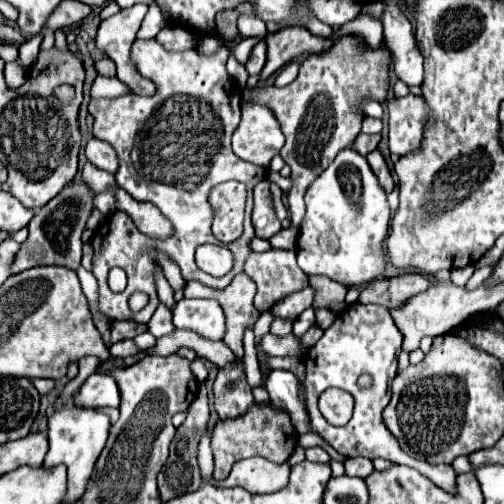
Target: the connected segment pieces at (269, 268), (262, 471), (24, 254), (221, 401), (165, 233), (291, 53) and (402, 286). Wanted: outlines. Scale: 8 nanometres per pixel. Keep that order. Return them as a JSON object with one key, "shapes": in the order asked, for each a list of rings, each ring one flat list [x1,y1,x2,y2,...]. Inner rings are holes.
{"shapes":[[[270,249,266,253,250,253,244,273,258,285,254,305,260,313,268,311,278,299,308,285,308,275,298,269,296,251]],[[250,457,236,461,226,481,210,481,220,487,242,485,250,493,276,493,288,485,290,479,288,463,272,463,262,457]],[[72,181,62,189,58,197,54,197,50,203,46,203,40,211,34,213,28,229,28,239,22,243,20,251,14,257,12,263,12,273,22,273,32,267,40,265,60,265,76,271,80,267,80,257,82,257,82,241,80,235,86,229,86,219,90,217,92,211,92,191,82,183,82,181]],[[242,363,226,365,226,369,218,371,214,381,214,409,220,421,242,417,254,403,256,401,250,385,246,383]],[[116,191,116,209,132,217,134,225,142,229,144,235,154,239,166,239,172,235,172,223,150,202,134,201,126,191]],[[304,27,280,29,278,33,268,35,264,41,268,51,266,51,266,65,260,73,260,81,266,81,272,73,276,73,280,67,290,63,292,59,300,55,322,53,326,51,326,47,332,45,332,41,316,37]],[[408,273,402,277,376,279,368,283,360,293,360,303,374,303,386,309,398,309,410,297,426,291,430,287,430,277,422,273]]]}

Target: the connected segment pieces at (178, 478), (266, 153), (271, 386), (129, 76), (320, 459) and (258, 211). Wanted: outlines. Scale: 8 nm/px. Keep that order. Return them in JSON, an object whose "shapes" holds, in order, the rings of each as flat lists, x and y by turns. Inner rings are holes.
{"shapes":[[[202,383,198,397,188,409,188,417,184,425,176,429,176,437,172,439,172,445,170,445,170,457,158,475,158,489,160,489,162,501,170,501,174,497,192,493,200,487,200,469,198,469,196,455,198,455,198,441,206,431,206,423,208,423,208,391,206,391,206,385]],[[258,103,242,105,242,121,232,135,234,153,248,163,270,167,274,155,280,153,284,145,284,135,276,117]],[[272,369,266,377,266,389,270,393,272,405,290,415,290,421,298,433,314,431,310,425,306,405,298,397,298,379,294,373]],[[138,3,134,7,122,9,110,19,104,19,96,35,96,47,116,63,118,79,130,85,132,91,138,95,156,93,154,91,156,85,150,79,138,75,134,69,134,63,130,61,130,47,136,39,136,33,140,29,140,23,146,11,148,11,146,3]],[[310,447,310,449,306,449,306,459,314,461,314,463,328,463,330,455,322,447]],[[267,179,262,180,254,187,253,200,252,227,254,227,254,233,256,233,256,237,270,239,282,229,282,225,274,213,270,182]]]}

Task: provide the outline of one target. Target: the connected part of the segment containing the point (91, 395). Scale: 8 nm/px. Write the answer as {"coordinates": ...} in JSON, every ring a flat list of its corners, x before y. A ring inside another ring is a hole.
{"coordinates":[[94,373,80,387,78,395,74,397,74,405,76,407,118,407,120,405,118,385,112,381,112,377]]}

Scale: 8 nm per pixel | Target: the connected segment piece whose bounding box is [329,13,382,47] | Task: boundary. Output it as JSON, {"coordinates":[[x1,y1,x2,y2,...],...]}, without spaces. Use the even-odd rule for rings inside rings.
{"coordinates":[[360,13,356,19,352,19,350,23,342,25,333,36,329,37,331,40,336,41,342,35,362,35,364,41,370,45,370,47,378,47,382,43,382,23,368,15,368,13]]}

